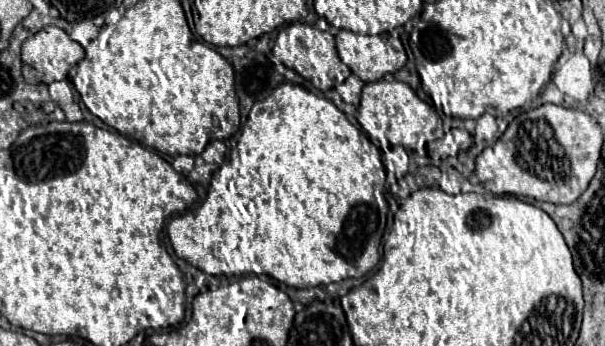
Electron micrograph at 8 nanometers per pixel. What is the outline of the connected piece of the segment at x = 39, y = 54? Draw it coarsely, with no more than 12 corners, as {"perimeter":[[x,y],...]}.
{"perimeter":[[59,27],[21,45],[27,83],[67,79],[85,49]]}

